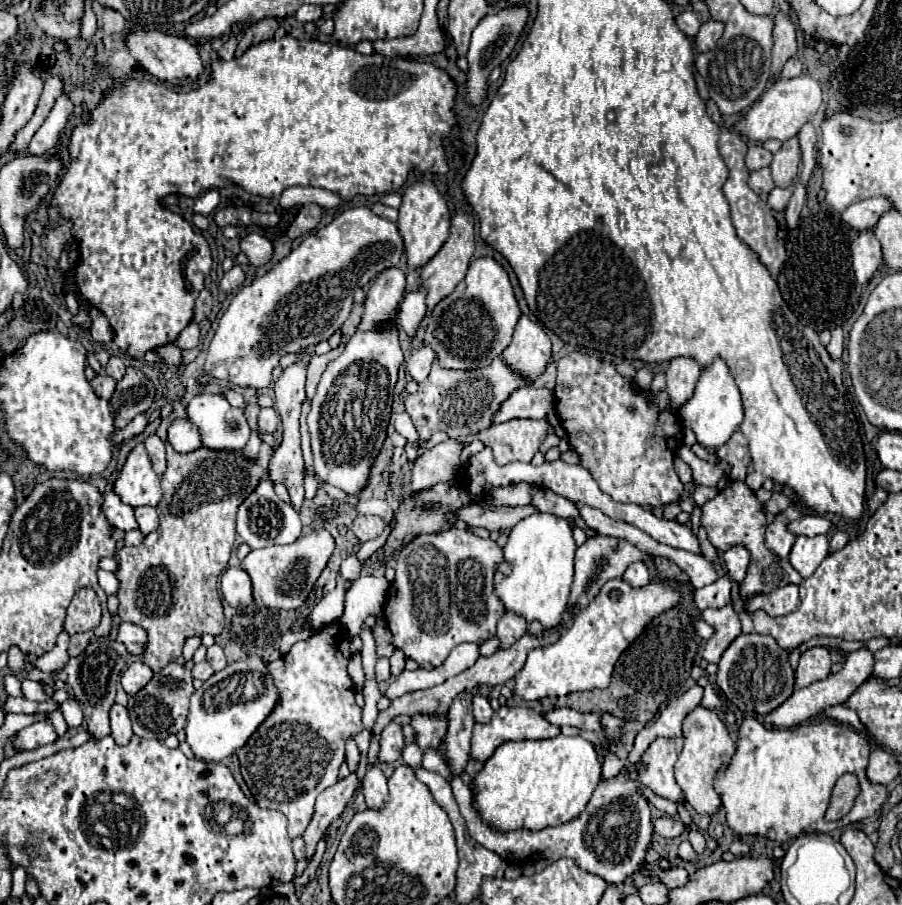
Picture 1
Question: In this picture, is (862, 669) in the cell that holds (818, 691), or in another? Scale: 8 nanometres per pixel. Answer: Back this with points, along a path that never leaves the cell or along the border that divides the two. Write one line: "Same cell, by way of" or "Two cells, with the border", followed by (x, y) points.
Same cell, by way of (862, 670)

